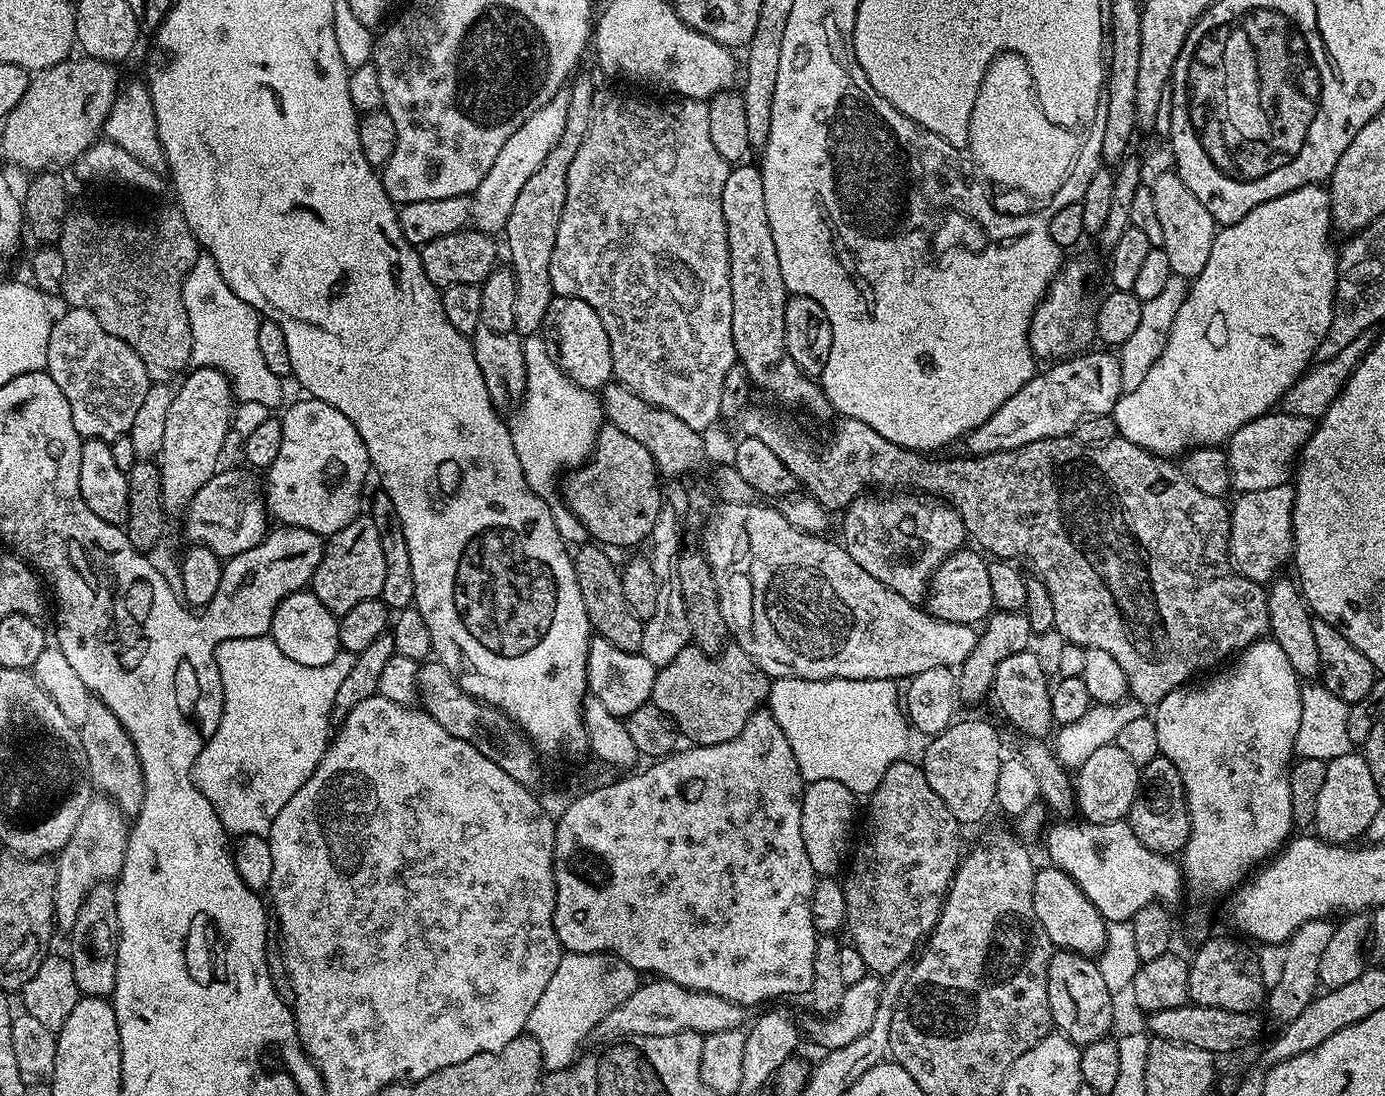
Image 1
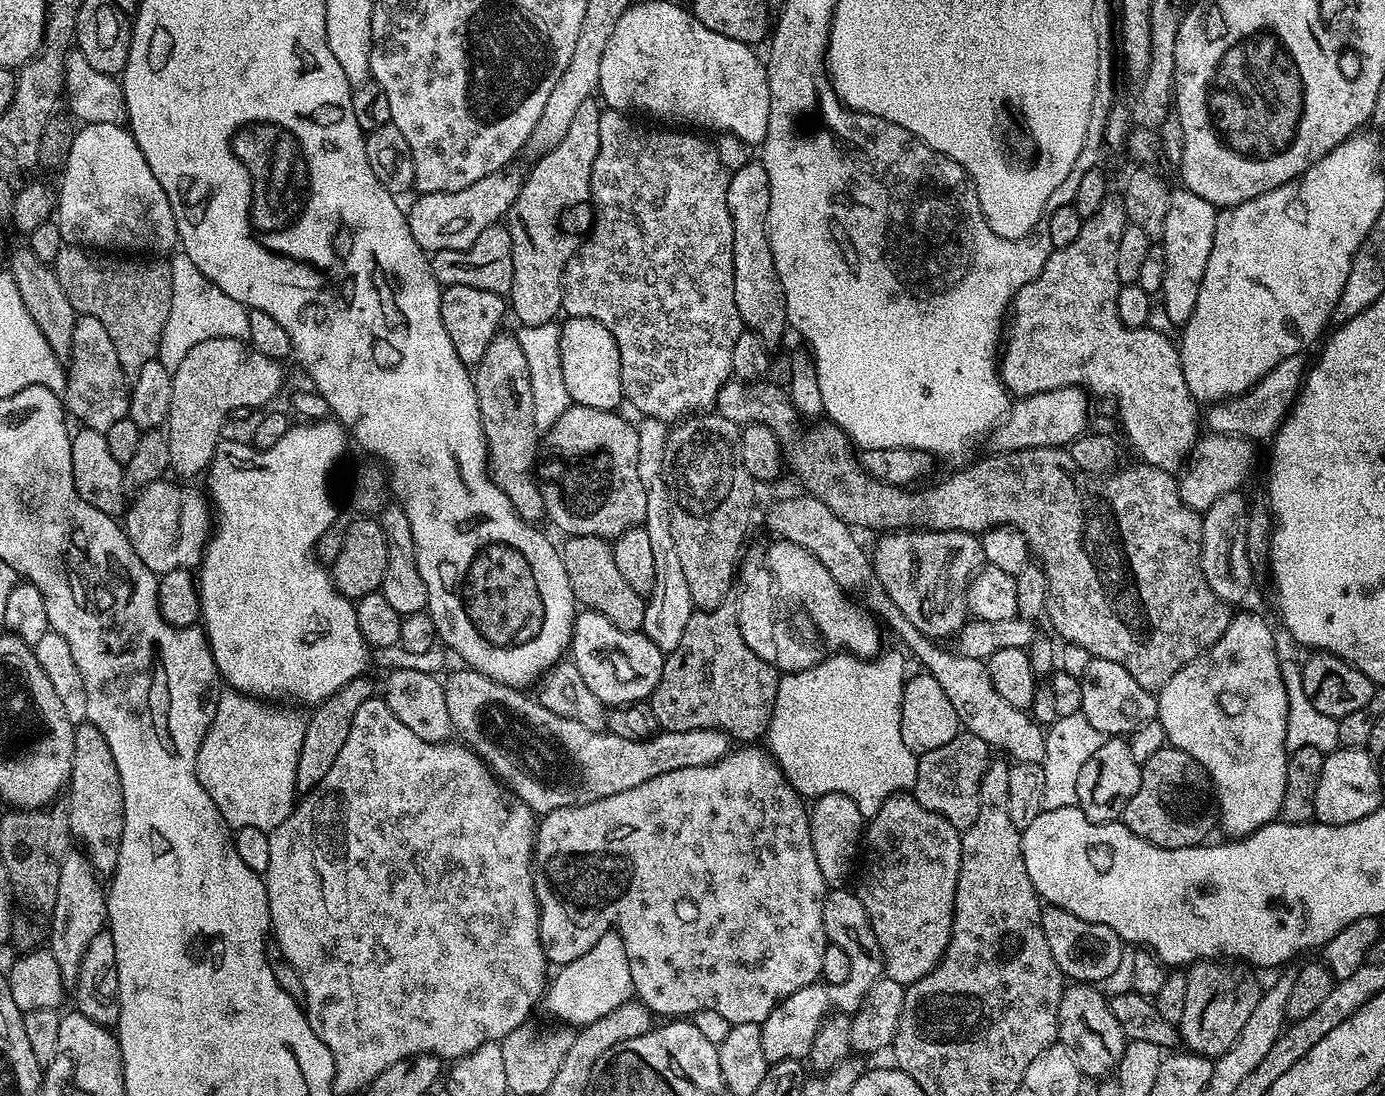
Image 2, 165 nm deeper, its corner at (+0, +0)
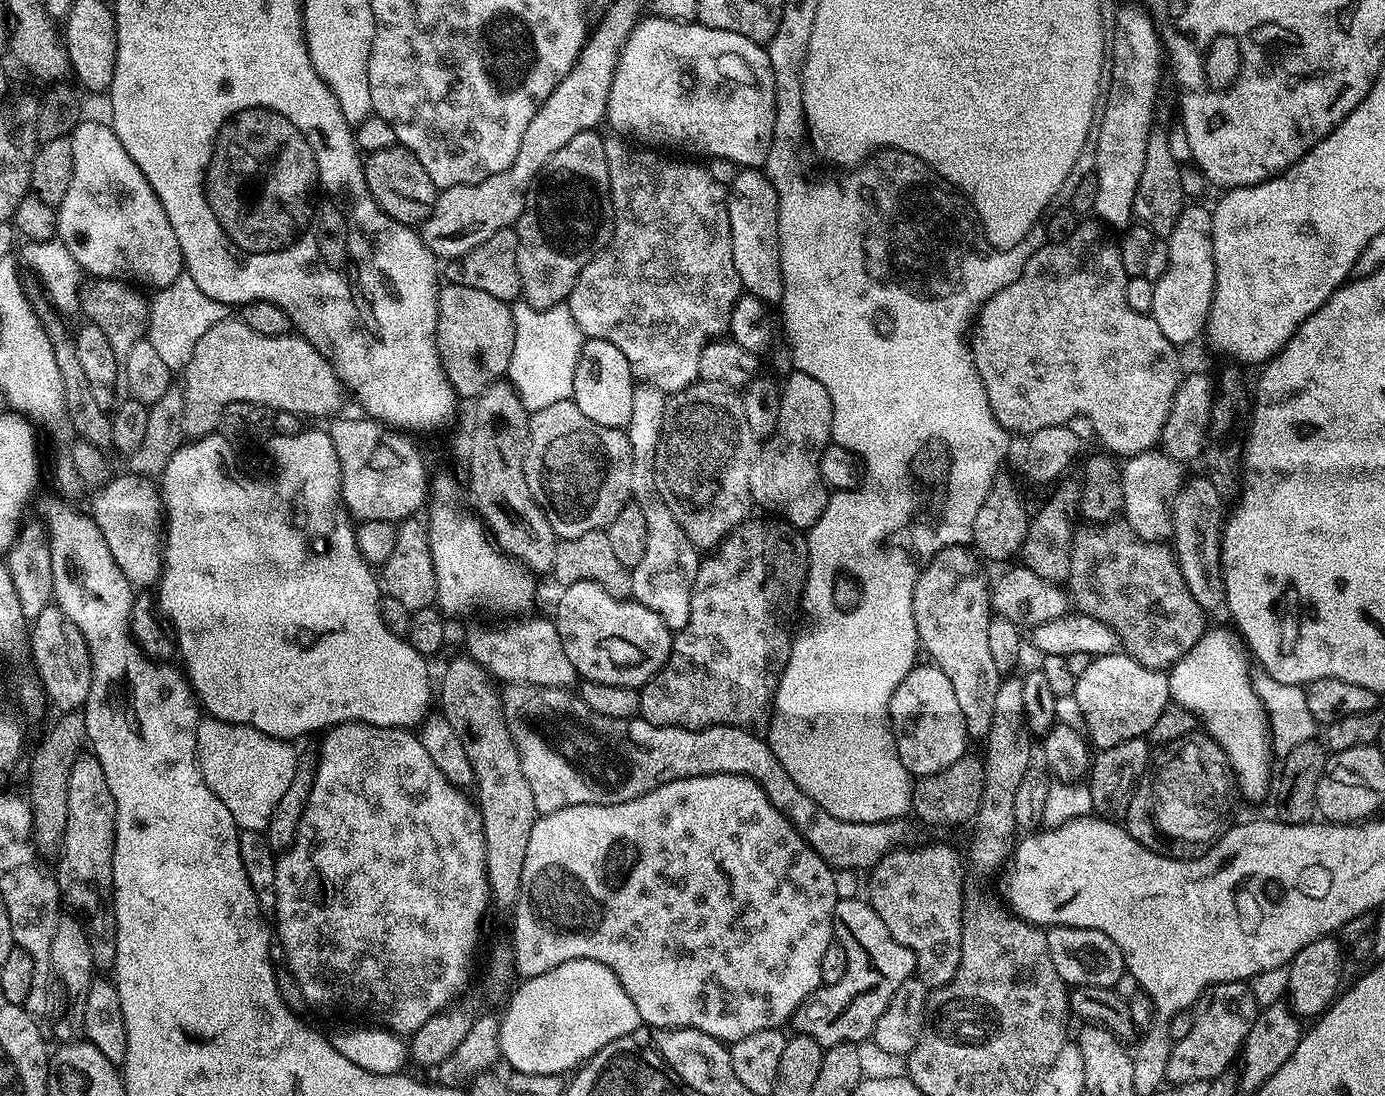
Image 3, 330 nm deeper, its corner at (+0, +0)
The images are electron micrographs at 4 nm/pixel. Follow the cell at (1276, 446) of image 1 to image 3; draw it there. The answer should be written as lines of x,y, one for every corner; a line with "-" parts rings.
1149,450
1137,456
1129,456
1123,461
1120,469
1122,482
1123,519
1128,519
1127,527
1132,527
1131,535
1138,540
1160,542
1166,536
1166,502
1180,490
1186,473
1177,461
1169,459
1161,451

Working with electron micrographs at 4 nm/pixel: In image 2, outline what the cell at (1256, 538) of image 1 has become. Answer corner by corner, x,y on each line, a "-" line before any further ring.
1239,491
1222,494
1218,498
1214,498
1214,502
1202,514
1202,546
1200,547
1202,574
1206,578
1210,590
1214,590
1216,597
1229,606
1240,606
1236,604
1242,603
1247,598
1248,591
1252,588
1252,575
1254,575
1254,569
1252,563
1248,560
1246,546
1244,545
1246,500
1245,497
1242,498
1240,495

